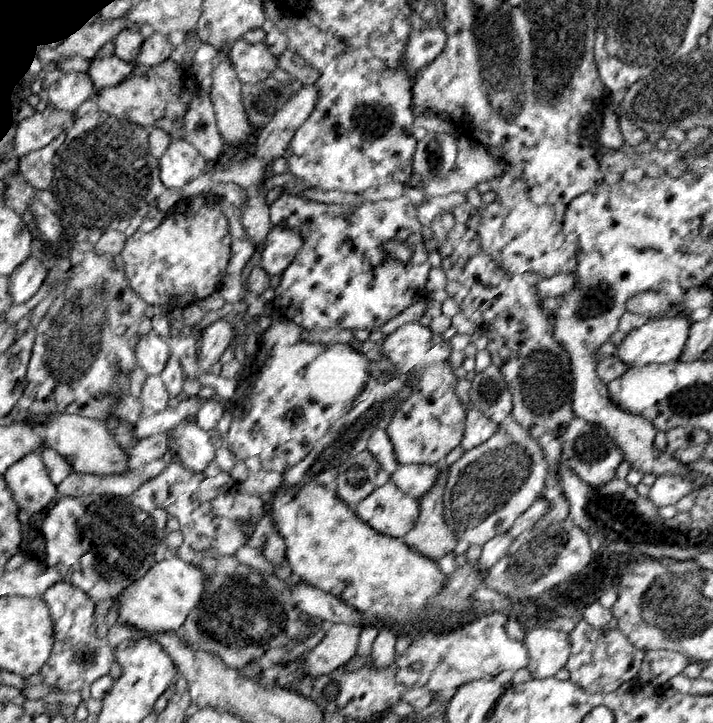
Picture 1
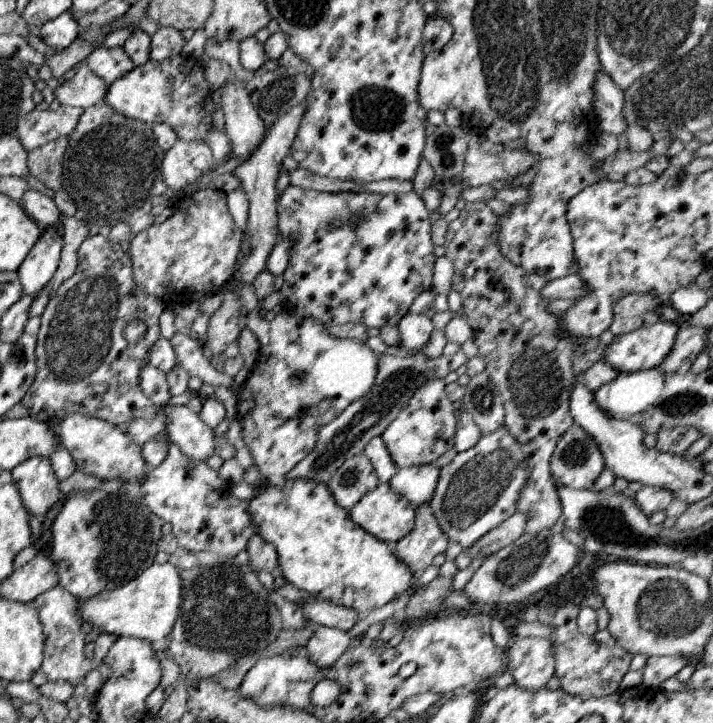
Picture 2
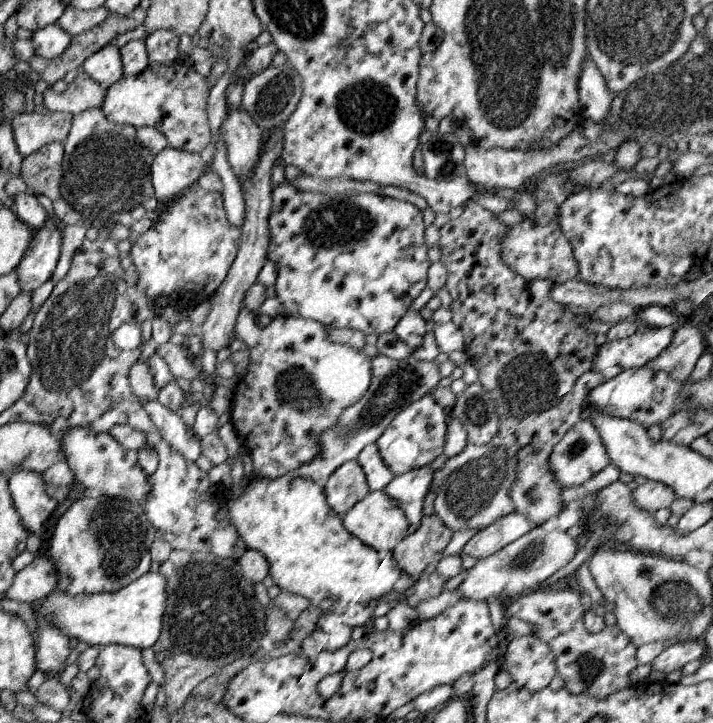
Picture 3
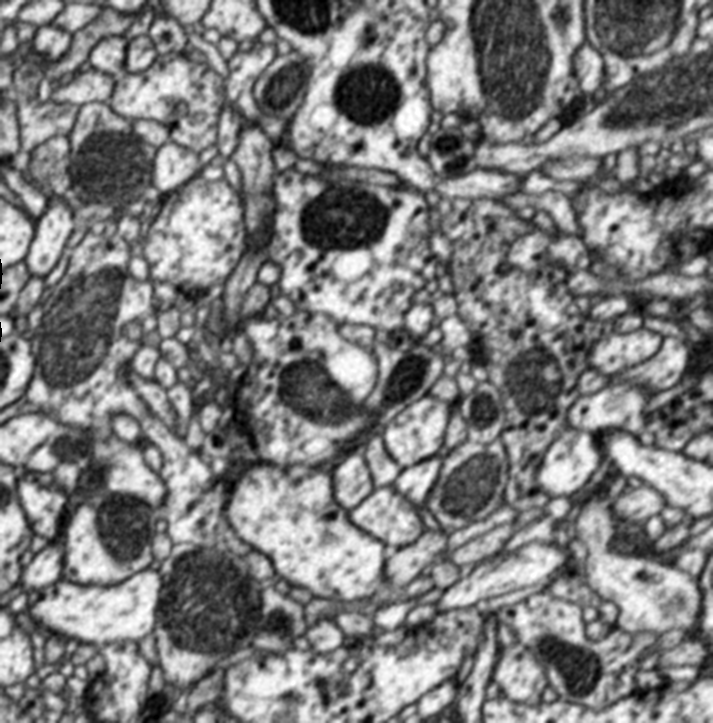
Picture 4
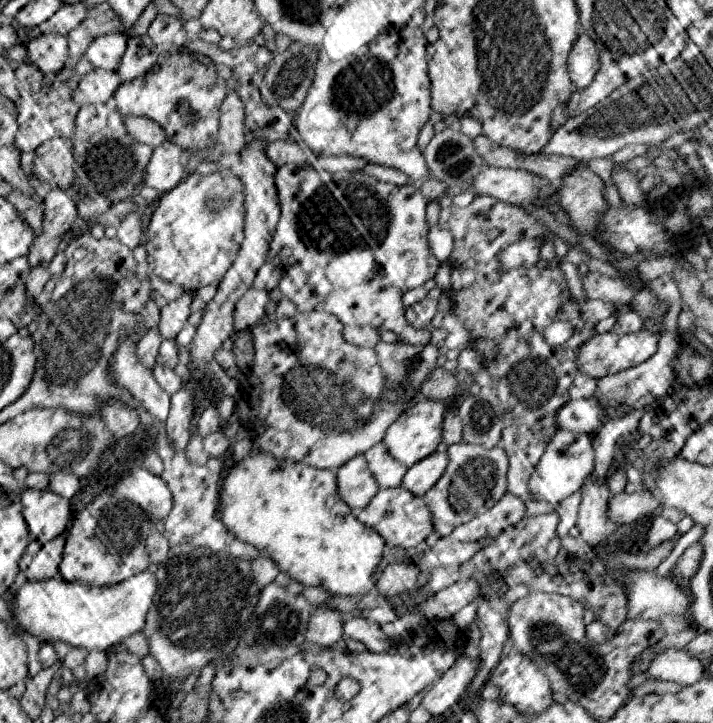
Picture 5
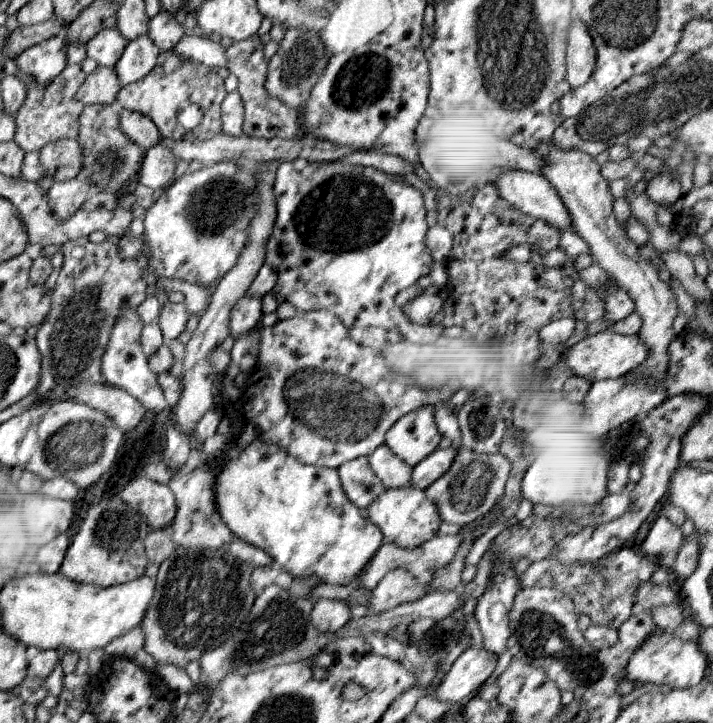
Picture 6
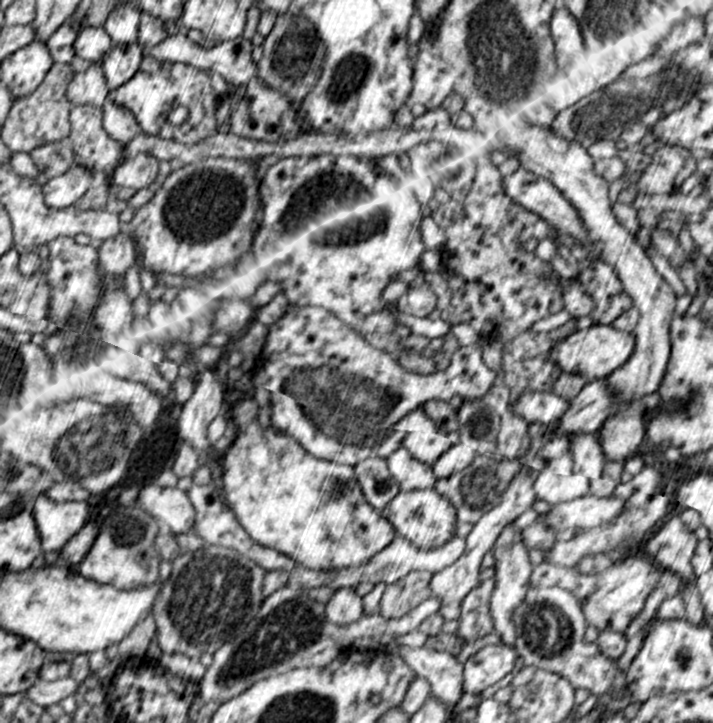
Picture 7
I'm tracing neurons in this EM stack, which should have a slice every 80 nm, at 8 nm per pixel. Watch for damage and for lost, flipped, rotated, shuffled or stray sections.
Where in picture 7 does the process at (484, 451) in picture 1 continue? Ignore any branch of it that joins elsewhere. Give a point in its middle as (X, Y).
(473, 492)

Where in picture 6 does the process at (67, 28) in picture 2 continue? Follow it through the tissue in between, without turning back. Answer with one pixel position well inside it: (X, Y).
(43, 62)

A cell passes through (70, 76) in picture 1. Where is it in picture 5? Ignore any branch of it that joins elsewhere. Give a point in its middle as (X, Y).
(97, 87)

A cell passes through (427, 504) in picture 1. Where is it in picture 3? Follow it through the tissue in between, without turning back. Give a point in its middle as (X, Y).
(415, 552)

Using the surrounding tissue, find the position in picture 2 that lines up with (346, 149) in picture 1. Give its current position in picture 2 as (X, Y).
(353, 145)

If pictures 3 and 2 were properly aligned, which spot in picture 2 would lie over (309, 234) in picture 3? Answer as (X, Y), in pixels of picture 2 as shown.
(315, 228)

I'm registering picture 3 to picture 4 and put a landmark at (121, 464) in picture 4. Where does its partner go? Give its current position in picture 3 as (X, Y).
(115, 470)

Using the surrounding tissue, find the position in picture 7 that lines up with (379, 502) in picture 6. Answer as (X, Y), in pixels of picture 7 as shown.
(391, 502)

